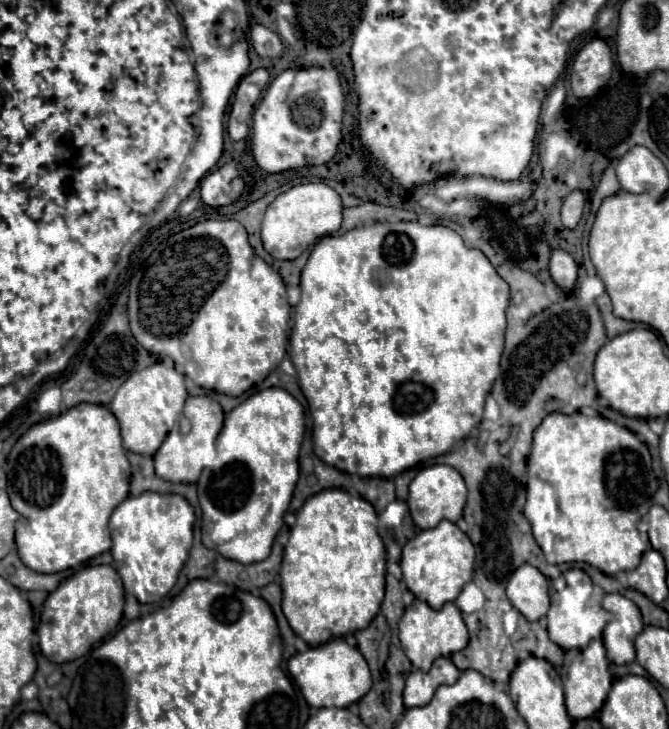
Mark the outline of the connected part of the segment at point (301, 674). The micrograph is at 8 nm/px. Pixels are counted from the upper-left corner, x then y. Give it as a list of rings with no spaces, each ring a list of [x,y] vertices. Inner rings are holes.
[[[342,637],[292,655],[288,659],[288,671],[312,707],[348,707],[350,703],[356,703],[360,697],[364,697],[372,687],[366,659]]]

